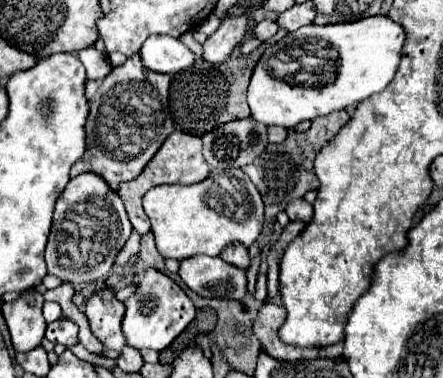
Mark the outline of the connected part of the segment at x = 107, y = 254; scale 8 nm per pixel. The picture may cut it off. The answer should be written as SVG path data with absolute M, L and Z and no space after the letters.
M81 174L69 180L55 202L53 226L45 248L47 272L61 282L101 284L109 276L115 256L125 246L131 230L121 198L97 174Z

